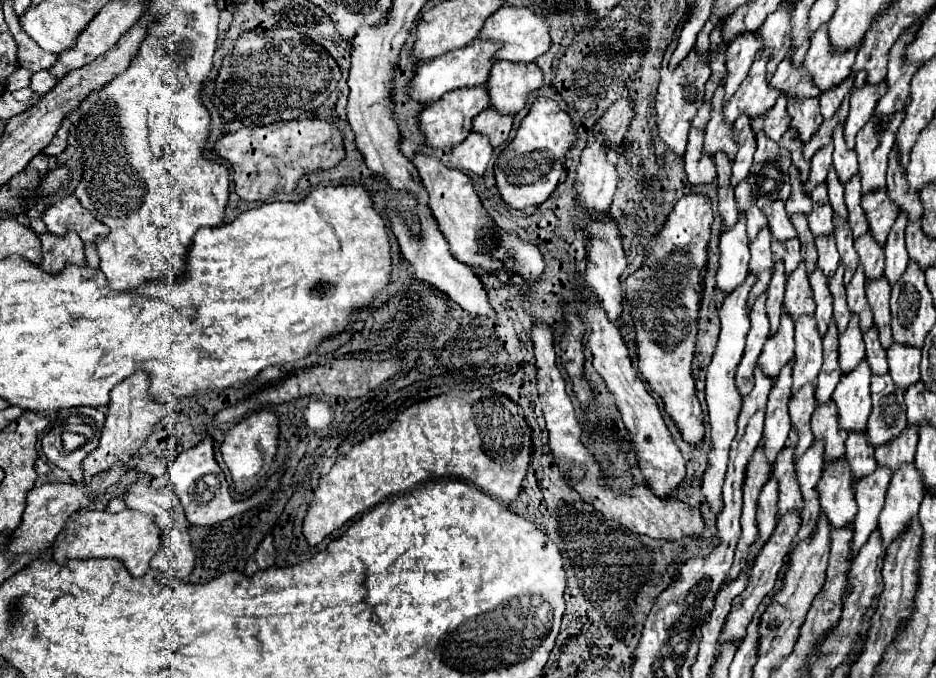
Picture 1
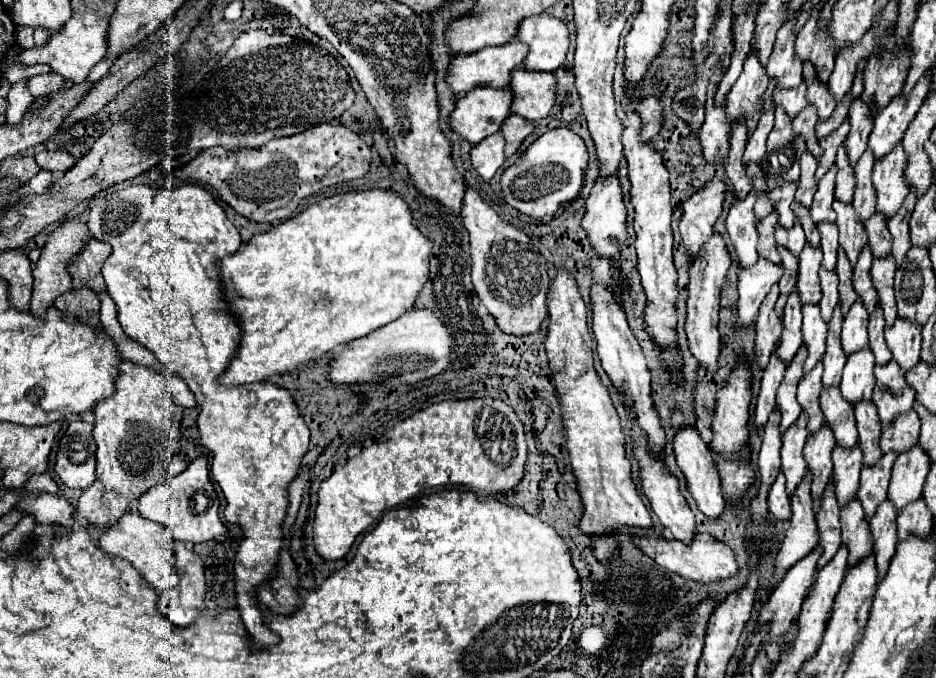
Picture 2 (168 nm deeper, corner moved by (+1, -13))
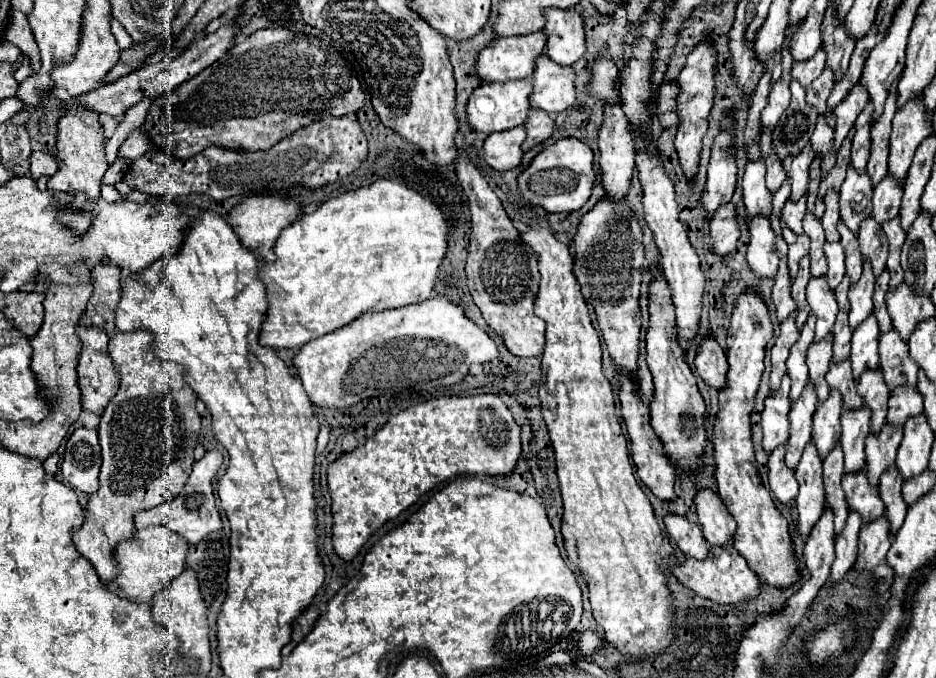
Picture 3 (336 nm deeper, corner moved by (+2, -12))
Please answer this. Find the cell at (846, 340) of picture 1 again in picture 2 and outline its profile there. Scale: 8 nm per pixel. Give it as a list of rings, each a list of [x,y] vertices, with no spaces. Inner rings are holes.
[[[856,300],[842,324],[842,350],[846,356],[868,348],[866,322],[868,322],[868,314],[866,314],[862,302]]]

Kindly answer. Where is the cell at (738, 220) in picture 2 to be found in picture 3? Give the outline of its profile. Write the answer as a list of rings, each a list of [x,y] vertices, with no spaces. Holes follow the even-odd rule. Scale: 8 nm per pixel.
[[[749,161],[743,177],[743,199],[747,207],[747,221],[751,221],[757,213],[771,213],[773,193],[765,185],[765,161]]]

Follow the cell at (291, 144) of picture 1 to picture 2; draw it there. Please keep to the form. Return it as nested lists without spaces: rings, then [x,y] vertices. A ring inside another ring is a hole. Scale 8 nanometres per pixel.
[[[318,124],[290,136],[290,140],[276,138],[252,150],[208,148],[186,164],[178,176],[210,184],[224,202],[252,222],[278,222],[290,218],[302,198],[316,194],[326,186],[362,178],[368,172],[370,158],[370,148],[356,132],[340,124]]]

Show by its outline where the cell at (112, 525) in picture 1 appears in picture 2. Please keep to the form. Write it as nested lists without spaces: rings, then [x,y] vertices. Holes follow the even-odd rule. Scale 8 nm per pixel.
[[[136,512],[124,514],[116,524],[106,528],[100,536],[100,548],[108,554],[120,556],[128,560],[158,594],[178,584],[178,574],[174,566],[174,548],[172,548],[172,534],[158,522],[146,520]]]

